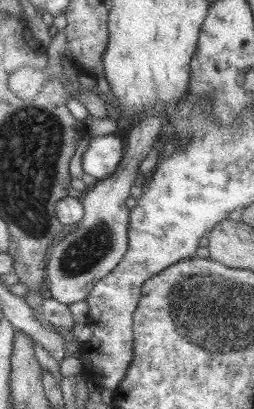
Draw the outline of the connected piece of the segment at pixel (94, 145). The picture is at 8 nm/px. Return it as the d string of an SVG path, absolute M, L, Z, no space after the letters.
M117 134L91 137L81 155L82 171L97 180L107 178L113 174L122 154L123 142Z

